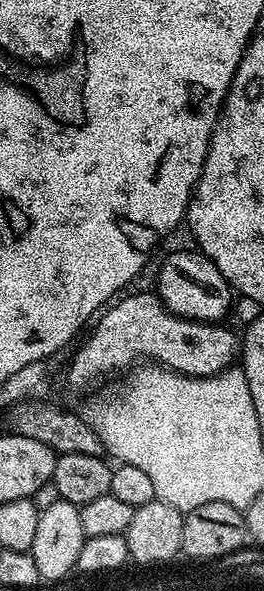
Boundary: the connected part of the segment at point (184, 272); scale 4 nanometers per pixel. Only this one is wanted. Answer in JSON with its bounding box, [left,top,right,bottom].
[156,249,232,323]

